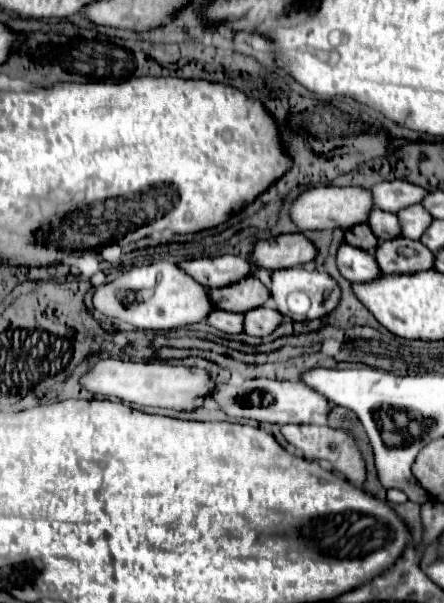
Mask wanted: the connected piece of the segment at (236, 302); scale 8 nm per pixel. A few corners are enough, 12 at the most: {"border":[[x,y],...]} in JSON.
{"border":[[255,274],[207,290],[213,308],[241,312],[263,306],[269,290]]}

